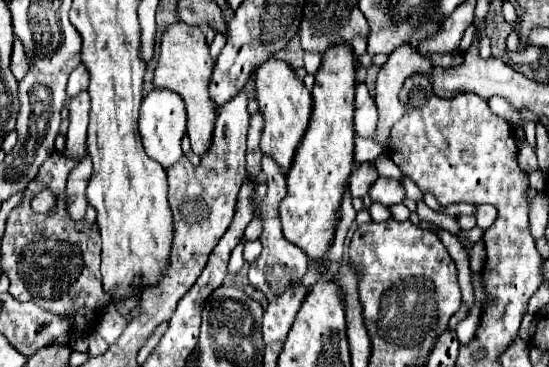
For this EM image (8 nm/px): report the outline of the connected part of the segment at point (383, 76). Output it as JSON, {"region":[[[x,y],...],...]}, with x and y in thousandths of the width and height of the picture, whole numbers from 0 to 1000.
{"region":[[[732,114],[707,147],[703,174],[689,196],[685,218],[685,294],[689,294],[689,343],[681,387],[699,398],[699,420],[707,420],[707,376],[714,343],[736,311],[732,283],[725,272],[725,251],[732,240],[732,218],[754,196],[780,199],[787,180],[776,158],[750,131],[747,114]]]}

